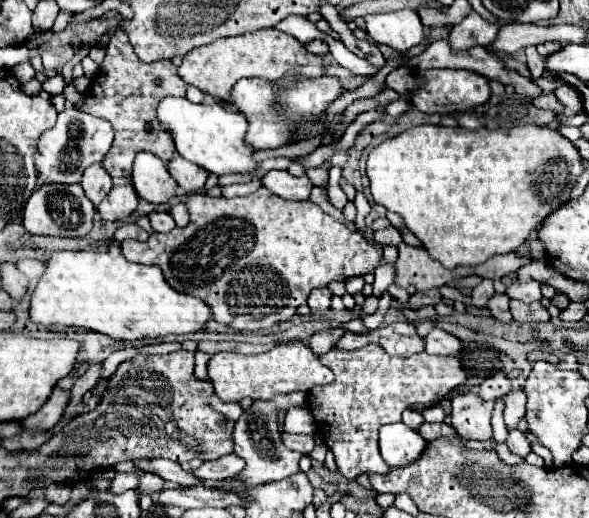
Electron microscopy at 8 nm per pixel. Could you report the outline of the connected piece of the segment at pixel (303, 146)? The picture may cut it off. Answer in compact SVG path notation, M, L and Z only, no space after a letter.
M326 133L315 136L312 139L301 141L295 144L290 144L278 149L268 150L268 151L257 151L253 153L253 158L255 161L262 162L267 158L272 157L300 157L312 153L321 145L321 141Z

